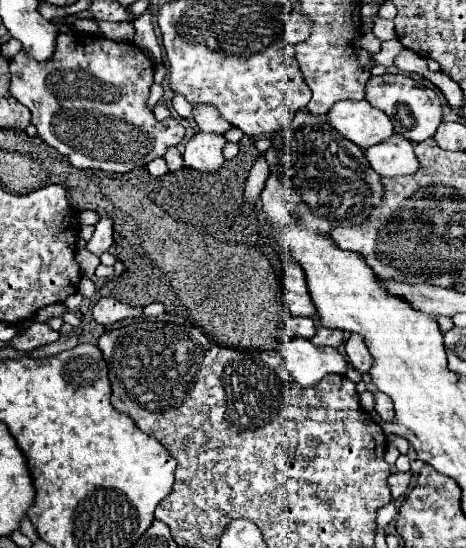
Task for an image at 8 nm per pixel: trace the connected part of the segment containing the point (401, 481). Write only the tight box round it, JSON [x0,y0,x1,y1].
[388,473,410,499]

